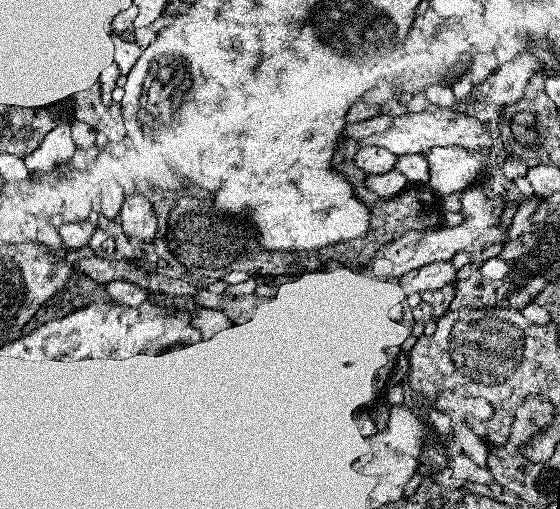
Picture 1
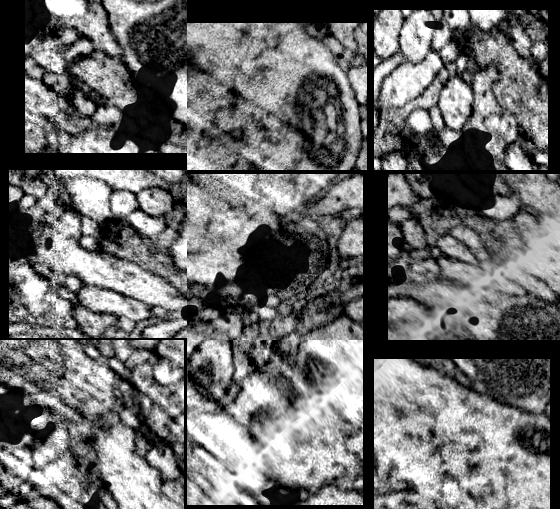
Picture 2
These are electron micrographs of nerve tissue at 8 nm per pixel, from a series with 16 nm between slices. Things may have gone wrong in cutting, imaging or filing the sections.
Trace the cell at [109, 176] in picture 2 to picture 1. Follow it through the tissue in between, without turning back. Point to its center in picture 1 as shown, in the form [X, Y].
[413, 133]

